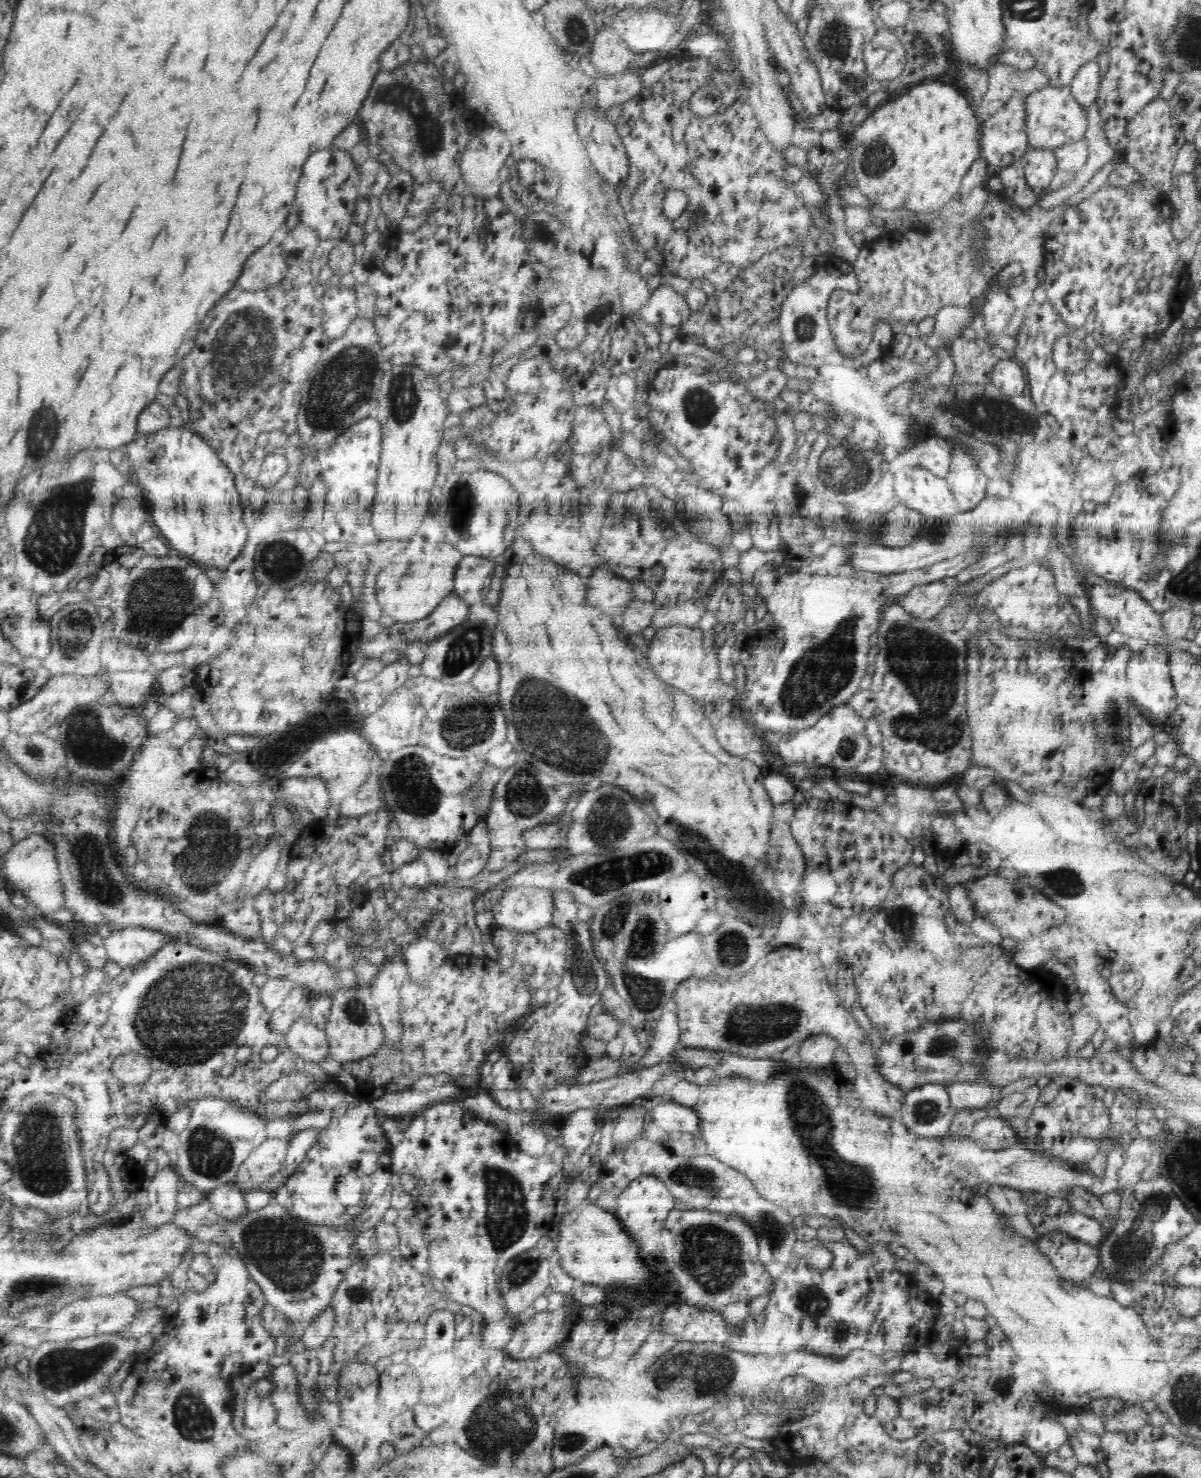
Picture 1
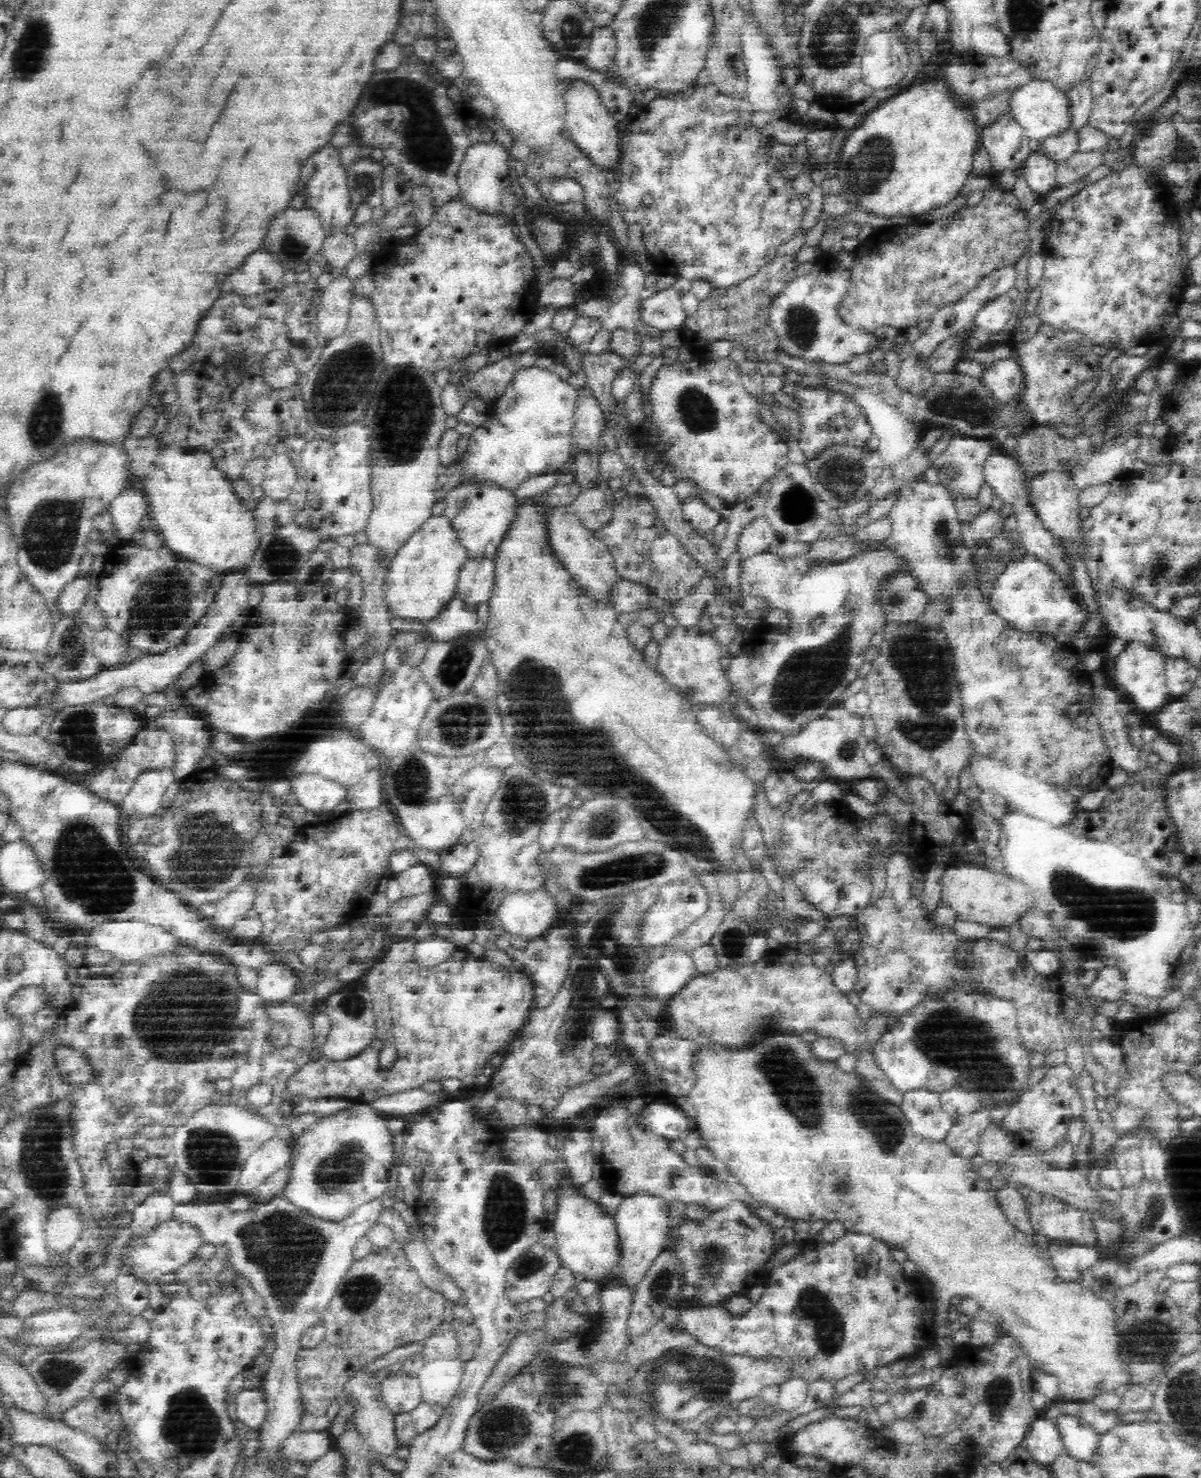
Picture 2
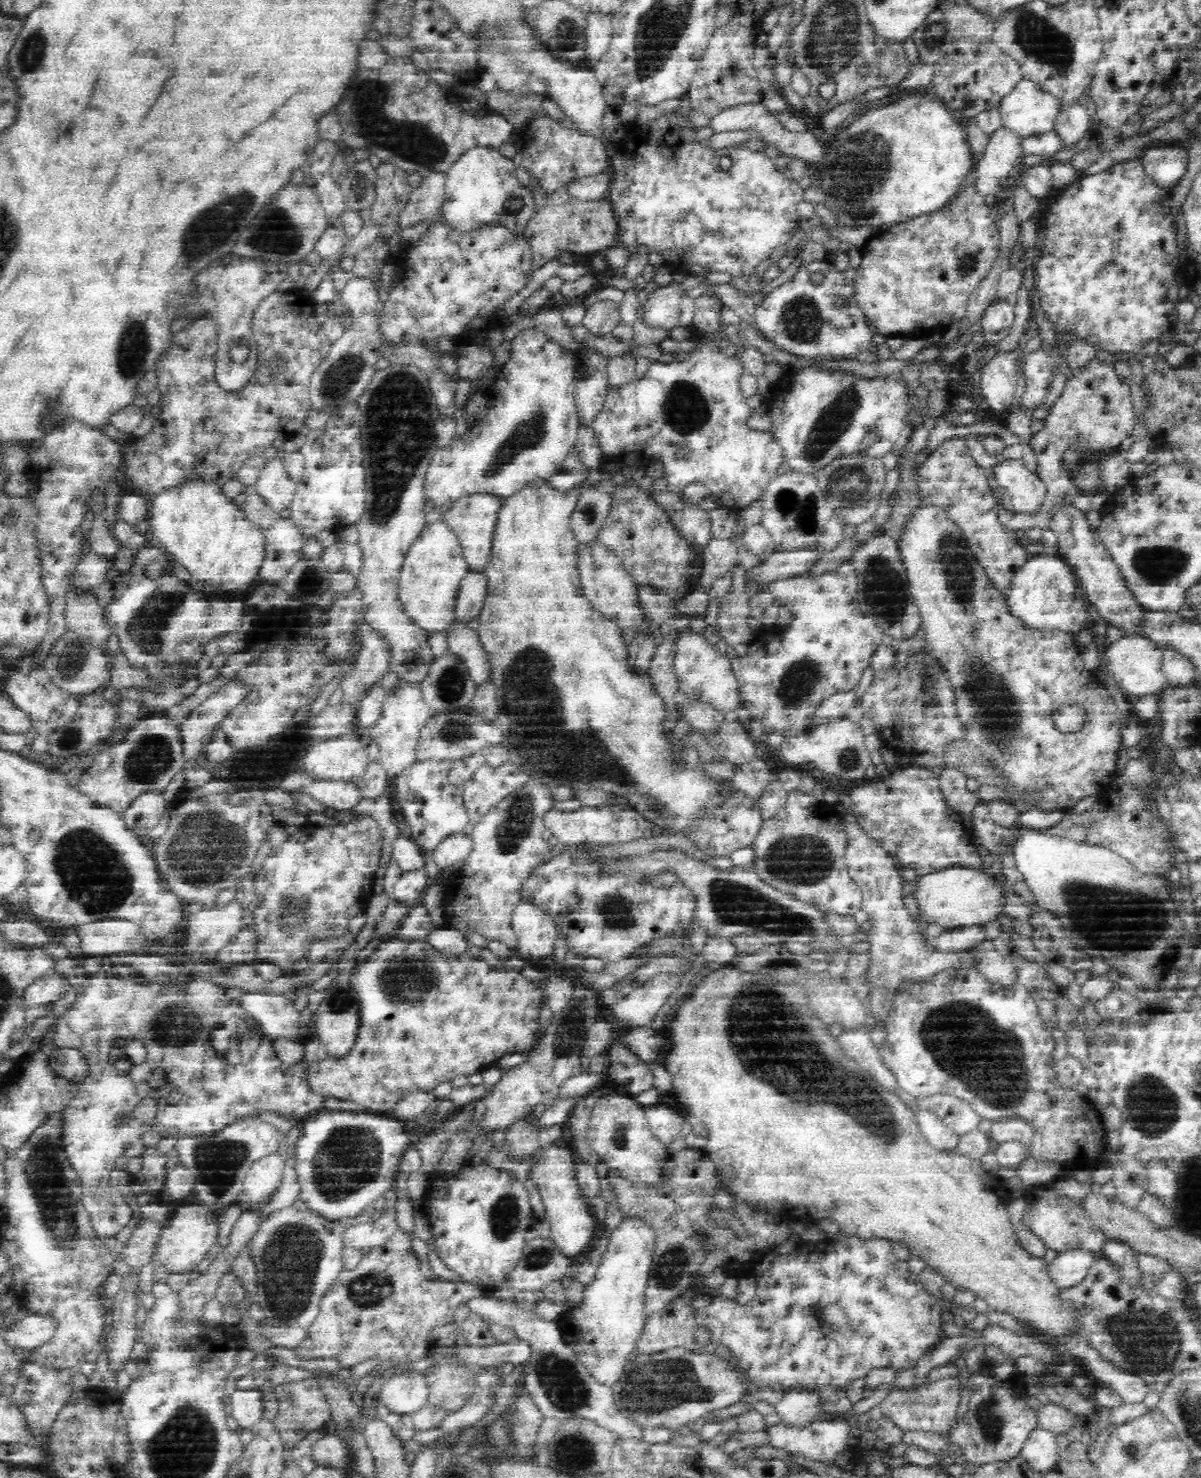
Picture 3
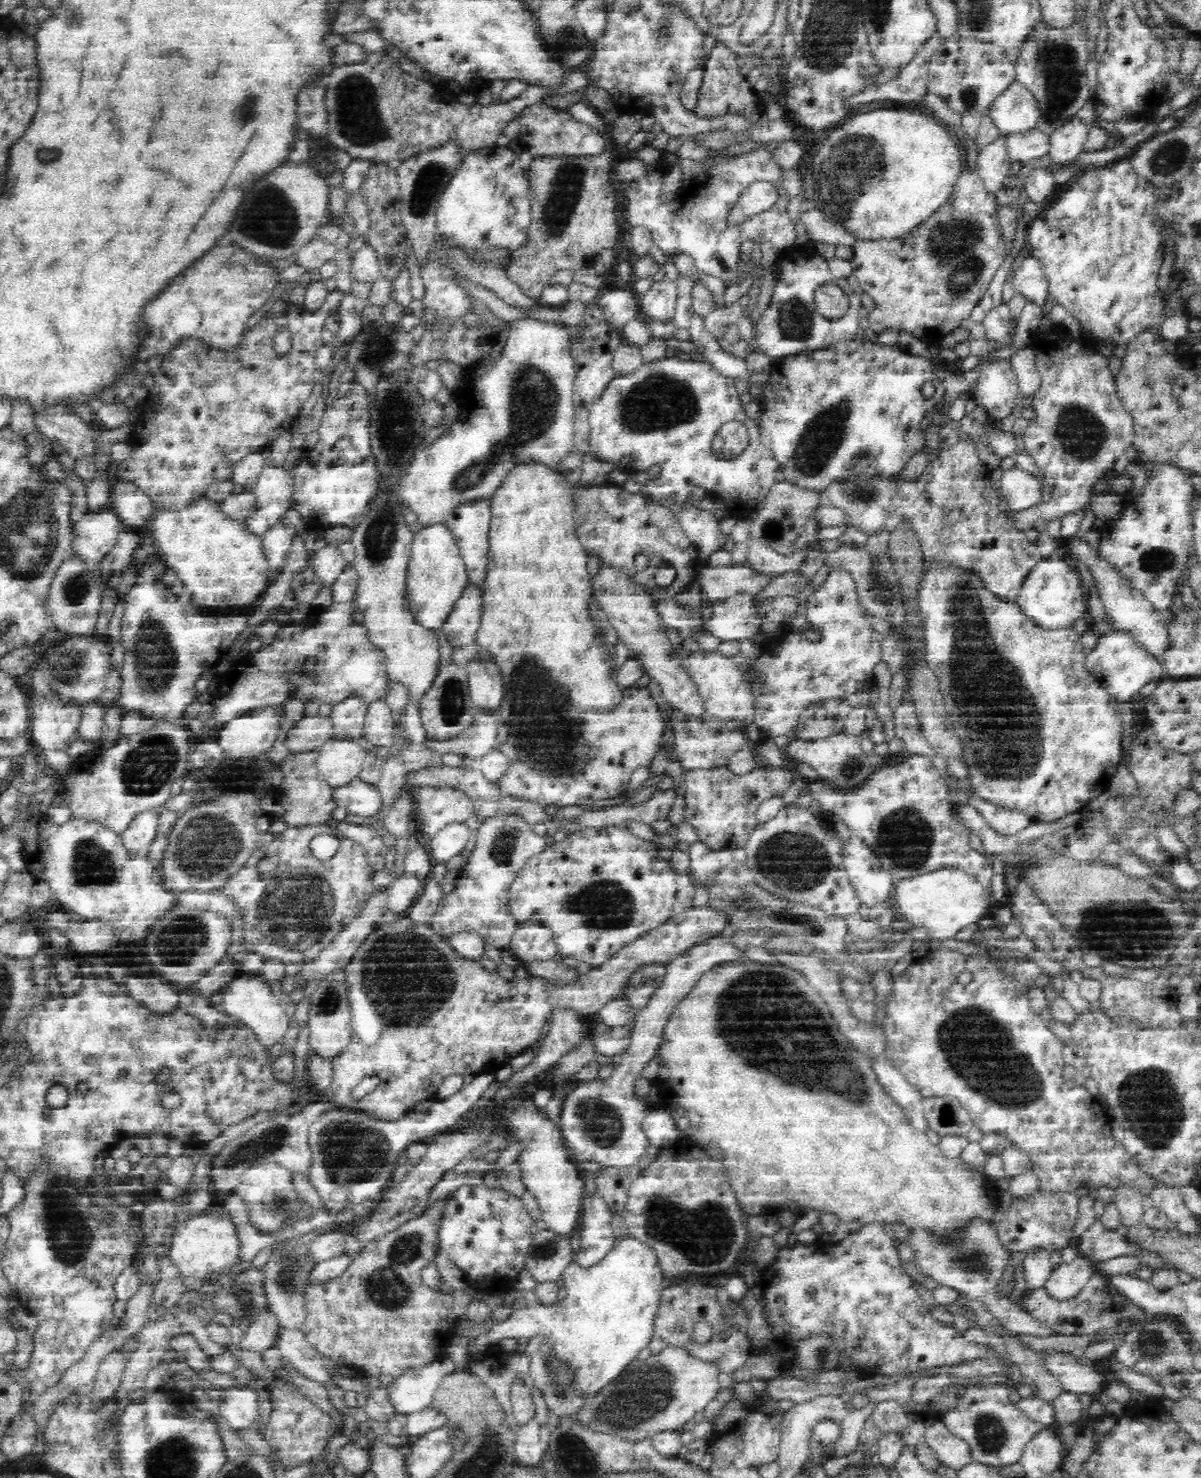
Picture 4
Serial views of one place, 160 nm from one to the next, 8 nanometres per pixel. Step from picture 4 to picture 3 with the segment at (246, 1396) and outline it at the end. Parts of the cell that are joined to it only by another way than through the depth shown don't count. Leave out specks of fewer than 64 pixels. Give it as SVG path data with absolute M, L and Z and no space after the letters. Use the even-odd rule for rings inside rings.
M230 1387L232 1410L228 1408L229 1418L233 1424L240 1424L242 1429L250 1429L263 1419L266 1393L263 1387L254 1390L239 1390Z

